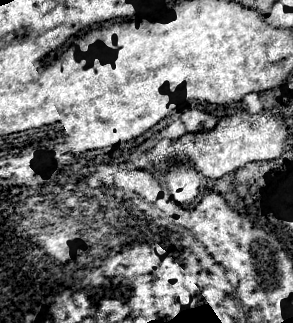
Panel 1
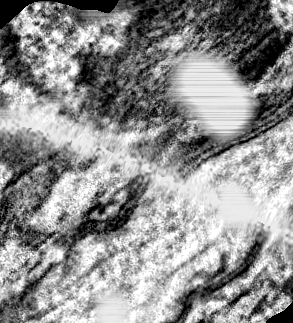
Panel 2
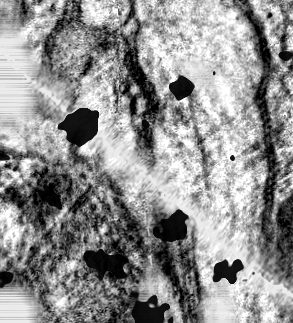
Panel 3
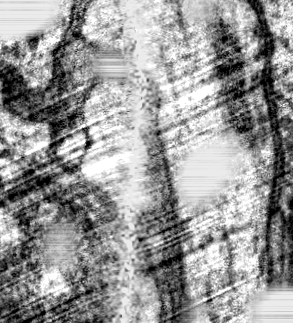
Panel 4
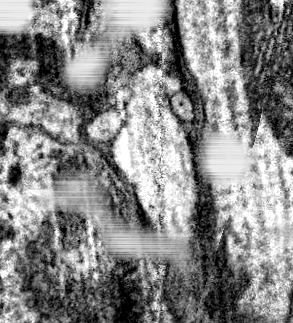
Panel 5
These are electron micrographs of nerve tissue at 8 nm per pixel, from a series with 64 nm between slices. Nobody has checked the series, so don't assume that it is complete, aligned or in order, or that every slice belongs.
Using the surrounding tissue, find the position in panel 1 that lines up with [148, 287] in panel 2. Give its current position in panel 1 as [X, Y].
[191, 35]

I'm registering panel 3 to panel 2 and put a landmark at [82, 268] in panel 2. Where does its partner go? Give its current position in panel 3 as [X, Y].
[158, 36]

